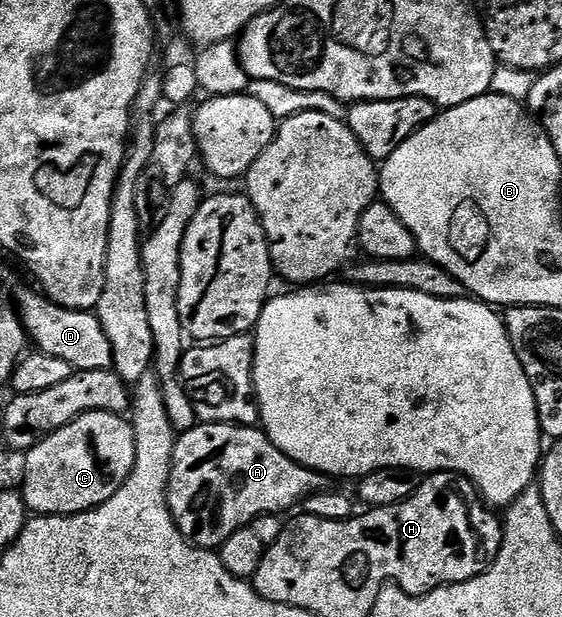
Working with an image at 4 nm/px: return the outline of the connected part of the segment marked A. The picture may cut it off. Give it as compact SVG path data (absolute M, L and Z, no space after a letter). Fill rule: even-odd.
M207 422L193 426L190 430L181 431L177 435L174 444L174 455L172 456L172 472L170 479L166 485L166 499L170 505L170 511L174 517L174 522L178 526L178 530L193 546L197 546L199 550L217 551L224 544L224 540L228 540L228 536L232 536L232 532L236 532L240 528L253 524L262 514L285 515L285 510L290 510L294 505L301 503L310 497L311 494L325 494L331 489L331 479L327 475L309 470L307 466L301 466L299 462L293 462L284 452L280 452L280 448L276 448L276 444L272 444L272 440L268 437L265 430L252 426L236 426L229 422Z

